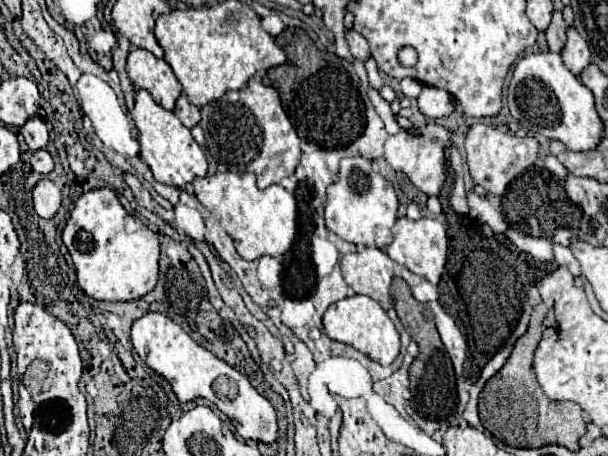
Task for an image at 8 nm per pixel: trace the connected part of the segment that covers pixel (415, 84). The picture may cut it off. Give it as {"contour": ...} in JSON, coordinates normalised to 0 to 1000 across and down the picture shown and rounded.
{"contour":[[[666,169],[666,173],[660,178],[660,200],[663,200],[663,208],[673,213],[673,217],[683,217],[683,213],[692,204],[692,195],[696,195],[696,186],[692,186],[689,178],[683,178],[683,173]]]}

